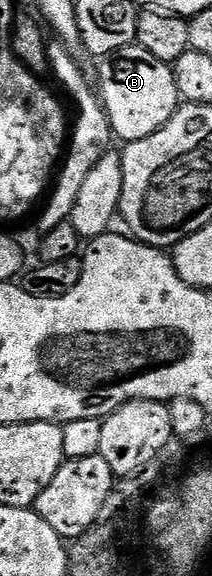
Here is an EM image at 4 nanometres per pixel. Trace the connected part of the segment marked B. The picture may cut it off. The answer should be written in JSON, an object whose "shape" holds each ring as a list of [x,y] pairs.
{"shape":[[[137,42],[130,44],[127,48],[121,48],[119,52],[113,52],[111,56],[105,57],[105,59],[103,59],[99,64],[102,65],[100,65],[98,68],[98,84],[96,80],[96,88],[100,93],[100,99],[102,101],[103,108],[106,110],[106,116],[110,120],[111,133],[113,133],[117,139],[119,136],[119,138],[122,139],[122,142],[139,140],[140,138],[148,138],[152,134],[156,134],[156,130],[160,130],[162,127],[164,127],[165,124],[167,124],[167,122],[173,118],[175,112],[178,111],[180,107],[180,97],[178,91],[176,90],[176,78],[174,77],[173,67],[165,64],[164,62],[160,62],[160,58],[155,58],[153,54],[148,54],[148,50],[141,48]]]}

